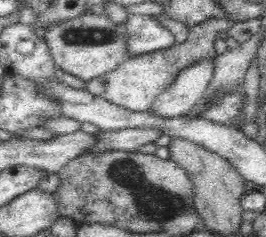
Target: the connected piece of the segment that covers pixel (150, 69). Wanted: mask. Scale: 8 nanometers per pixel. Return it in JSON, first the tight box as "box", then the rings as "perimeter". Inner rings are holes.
{"box":[85,18,235,111],"perimeter":[[[217,18],[208,19],[201,24],[189,27],[189,37],[181,43],[175,43],[169,48],[155,52],[145,52],[125,59],[119,67],[103,76],[85,81],[86,90],[95,96],[104,98],[118,107],[137,111],[150,110],[155,99],[173,82],[173,78],[193,62],[201,58],[213,58],[217,56],[213,41],[219,31],[227,32],[235,26],[233,21]]]}

